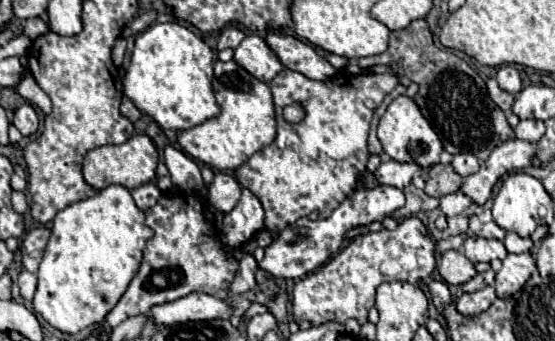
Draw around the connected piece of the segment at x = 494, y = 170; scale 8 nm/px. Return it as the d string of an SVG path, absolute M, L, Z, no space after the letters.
M520 139L504 141L480 165L478 173L464 177L464 183L462 183L460 191L466 197L470 197L476 205L484 205L490 199L496 181L502 175L506 175L514 169L530 167L532 155L534 155L534 145L532 143L520 141Z

